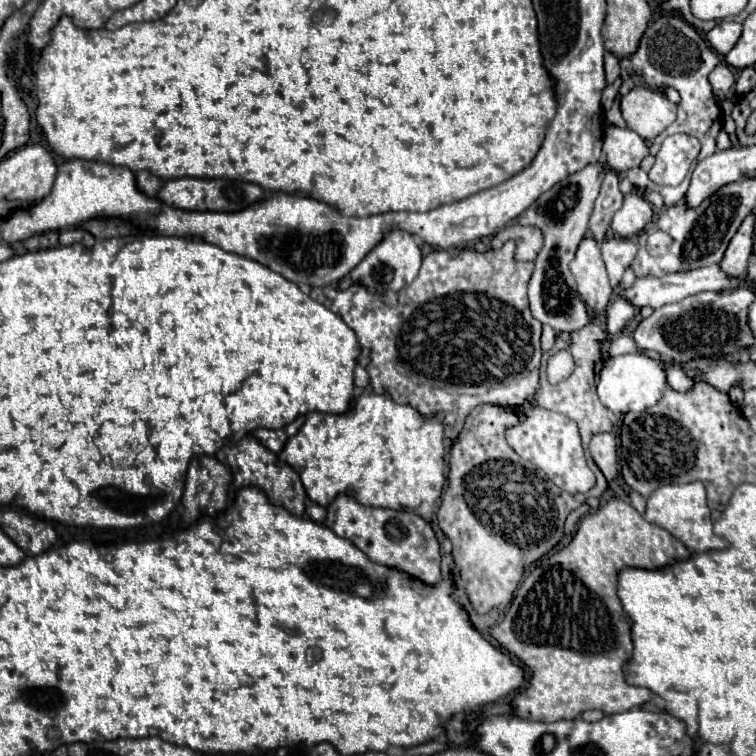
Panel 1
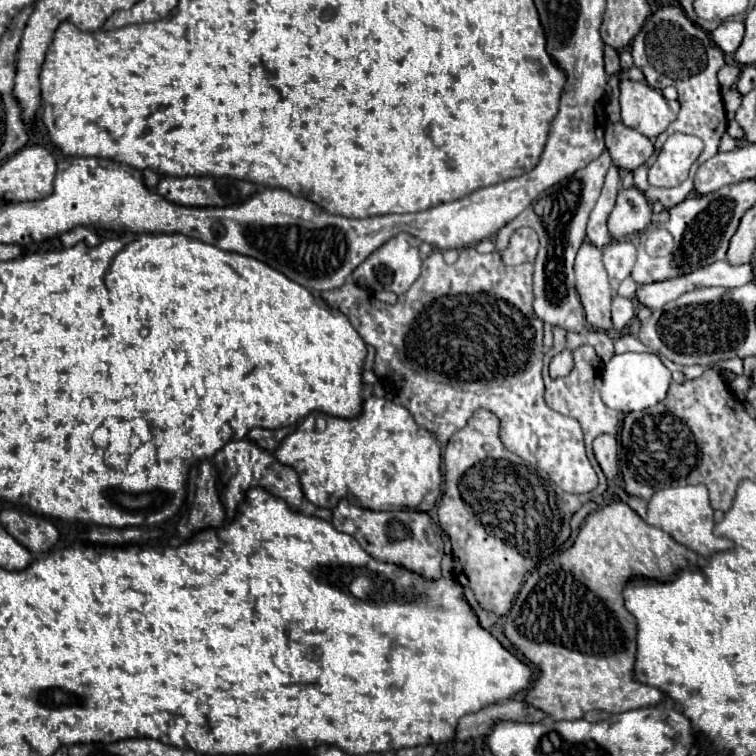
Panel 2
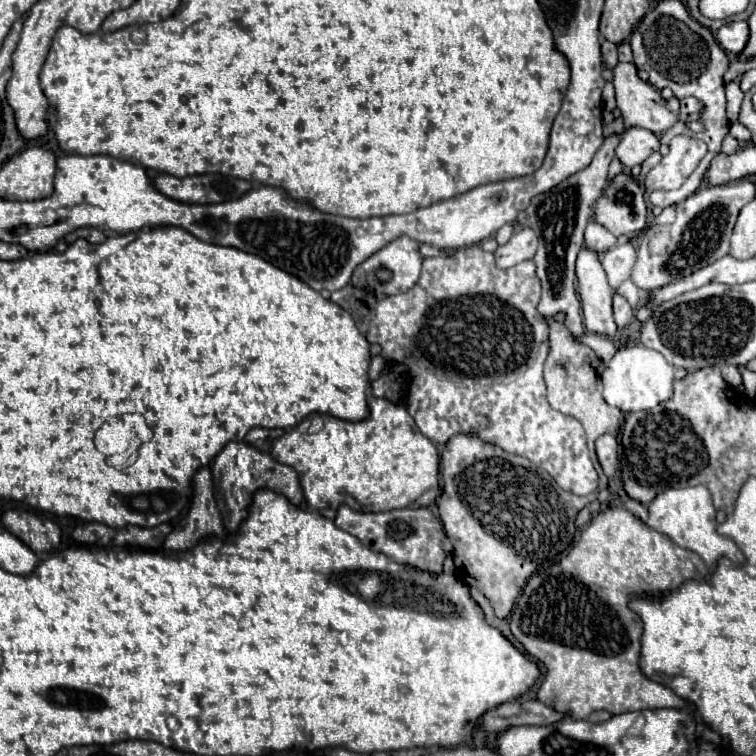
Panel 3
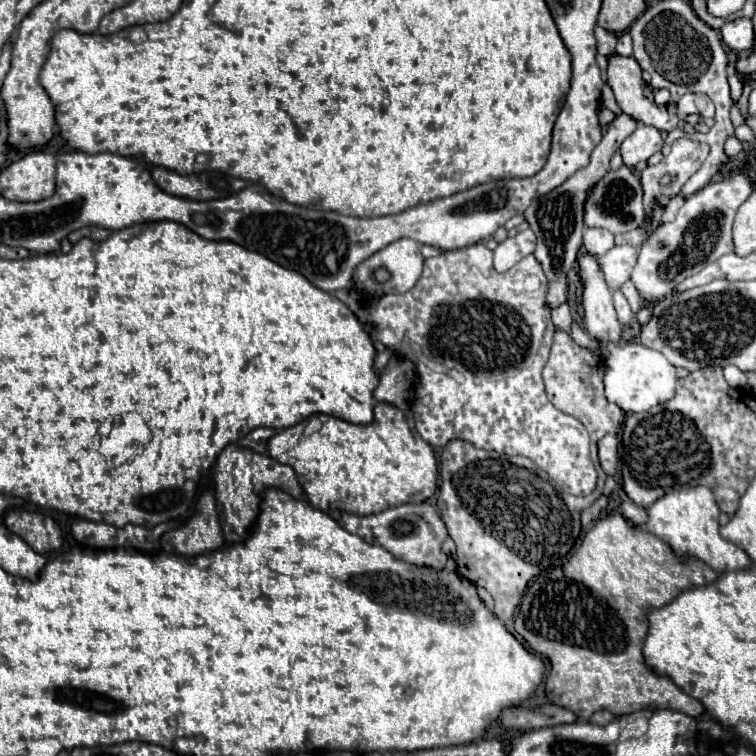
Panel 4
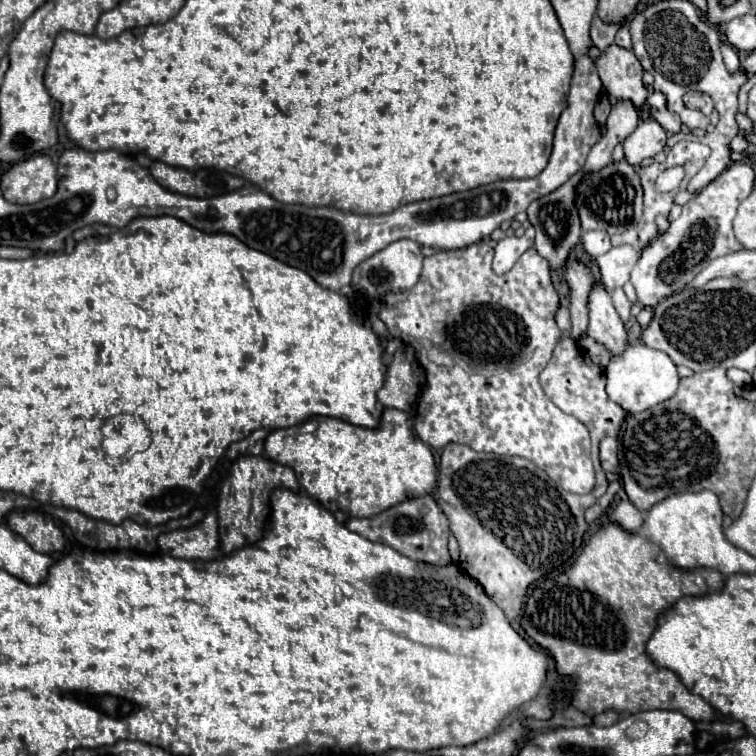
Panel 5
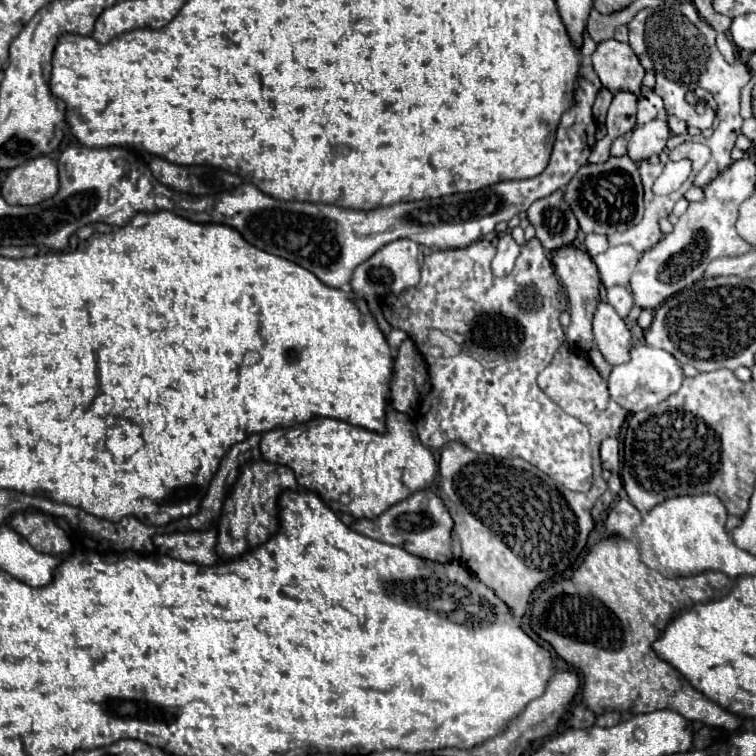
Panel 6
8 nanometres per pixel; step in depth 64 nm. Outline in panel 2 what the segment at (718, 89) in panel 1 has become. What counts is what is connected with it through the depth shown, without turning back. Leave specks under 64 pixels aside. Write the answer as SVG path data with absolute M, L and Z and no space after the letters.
M726 64L724 68L720 68L720 72L718 72L718 84L720 84L722 94L736 84L738 74L740 74L740 68L736 64Z

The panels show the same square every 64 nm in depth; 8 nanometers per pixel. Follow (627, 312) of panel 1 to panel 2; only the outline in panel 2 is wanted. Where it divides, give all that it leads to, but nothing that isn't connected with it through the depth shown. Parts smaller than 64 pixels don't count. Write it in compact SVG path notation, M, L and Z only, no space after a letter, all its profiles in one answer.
M616 296L612 300L612 326L614 330L622 330L636 316L636 306L632 300L624 296Z

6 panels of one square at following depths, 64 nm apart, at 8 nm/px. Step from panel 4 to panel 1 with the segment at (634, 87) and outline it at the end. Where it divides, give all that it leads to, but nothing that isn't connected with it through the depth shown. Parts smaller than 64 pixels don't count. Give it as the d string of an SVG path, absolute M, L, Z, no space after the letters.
M636 86L622 98L622 116L638 136L654 140L666 126L676 120L676 110L662 92Z

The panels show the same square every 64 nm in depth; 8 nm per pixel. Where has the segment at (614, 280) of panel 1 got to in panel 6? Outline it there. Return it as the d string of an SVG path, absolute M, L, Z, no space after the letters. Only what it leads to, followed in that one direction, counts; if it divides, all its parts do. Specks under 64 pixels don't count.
M626 244L612 246L604 254L594 258L598 272L600 272L600 280L606 288L626 286L638 260L640 260L640 254L632 246L626 246Z

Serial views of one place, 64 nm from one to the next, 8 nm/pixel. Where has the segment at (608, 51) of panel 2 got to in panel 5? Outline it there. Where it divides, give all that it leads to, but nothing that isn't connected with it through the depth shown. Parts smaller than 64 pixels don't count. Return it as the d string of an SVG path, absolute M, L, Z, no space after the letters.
M598 16L592 20L590 36L592 36L594 46L596 46L600 52L604 52L604 48L608 48L608 46L614 44L614 36L616 36L616 32L618 32L618 26L620 26L620 24L602 24Z

